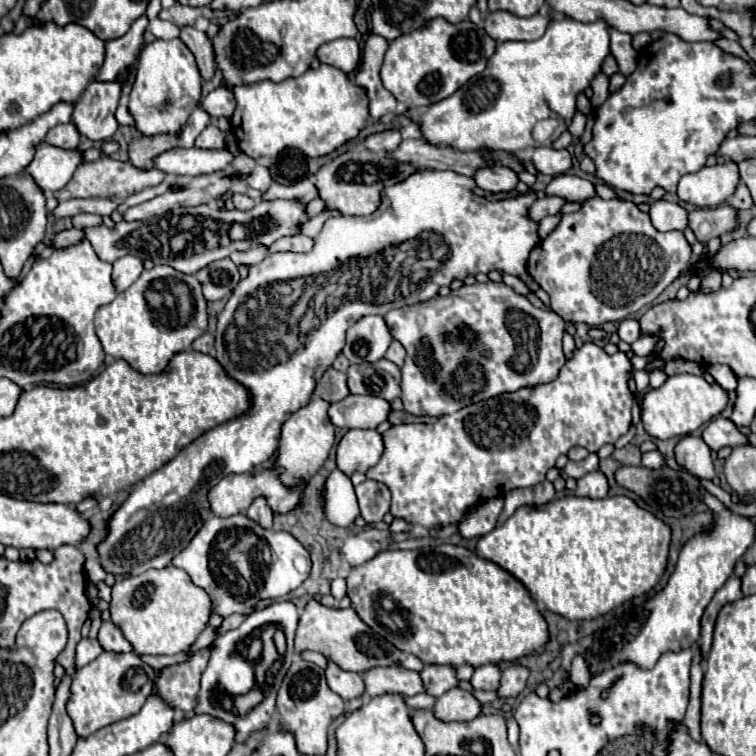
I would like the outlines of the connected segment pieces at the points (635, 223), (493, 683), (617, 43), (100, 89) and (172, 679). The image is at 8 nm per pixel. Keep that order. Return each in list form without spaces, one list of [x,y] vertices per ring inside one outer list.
[[[593,197],[585,201],[585,205],[579,211],[561,217],[555,231],[549,233],[547,239],[539,241],[539,245],[531,251],[527,269],[543,291],[547,291],[547,279],[557,279],[557,283],[549,287],[547,295],[551,297],[551,309],[563,321],[601,327],[609,321],[623,321],[629,315],[637,313],[641,307],[653,303],[661,295],[661,291],[683,273],[689,259],[691,245],[687,243],[681,231],[657,231],[651,225],[649,215],[639,211],[639,207],[631,201],[605,201],[601,197]]]
[[[495,663],[477,667],[475,675],[471,677],[471,685],[475,689],[483,689],[483,691],[497,691],[499,681],[501,681],[501,669]]]
[[[611,29],[611,55],[619,63],[623,75],[631,75],[637,67],[637,51],[631,47],[631,35]]]
[[[91,83],[75,103],[71,121],[81,137],[91,141],[109,141],[119,123],[115,111],[121,99],[121,83]]]
[[[199,649],[189,661],[165,667],[157,679],[157,695],[171,707],[191,711],[199,693],[199,679],[209,661],[209,649]]]

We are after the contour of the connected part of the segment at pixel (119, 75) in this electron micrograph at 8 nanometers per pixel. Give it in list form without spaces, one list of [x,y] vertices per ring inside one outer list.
[[[139,17],[127,35],[119,37],[119,39],[111,39],[105,43],[105,63],[99,71],[99,75],[95,77],[95,81],[121,81],[125,83],[127,73],[131,67],[137,65],[139,61],[139,53],[143,49],[143,35],[147,29],[147,17]]]

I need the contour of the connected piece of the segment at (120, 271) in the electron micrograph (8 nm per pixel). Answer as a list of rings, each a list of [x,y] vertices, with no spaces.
[[[129,255],[117,259],[113,263],[113,283],[117,291],[125,291],[131,283],[135,283],[141,271],[143,271],[143,263],[129,263]]]

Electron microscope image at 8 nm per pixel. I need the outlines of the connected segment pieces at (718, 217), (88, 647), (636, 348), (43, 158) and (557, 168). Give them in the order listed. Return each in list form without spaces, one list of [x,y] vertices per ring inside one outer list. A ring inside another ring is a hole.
[[[721,205],[715,209],[689,211],[689,227],[693,229],[697,241],[707,243],[713,237],[721,237],[723,233],[737,229],[737,209]]]
[[[81,639],[77,645],[77,667],[83,667],[87,663],[91,663],[95,657],[99,657],[103,653],[101,645],[97,645],[97,639]]]
[[[645,335],[645,337],[639,337],[633,345],[631,345],[631,351],[635,353],[635,355],[641,355],[641,357],[645,357],[653,347],[655,347],[655,337],[651,337],[651,335]]]
[[[41,143],[33,163],[27,167],[27,173],[33,175],[35,183],[43,191],[59,191],[67,185],[77,165],[83,163],[83,151],[79,149],[59,149],[47,143]]]
[[[537,147],[533,153],[533,165],[543,175],[563,175],[571,169],[571,153],[567,149],[553,149],[553,147]]]

